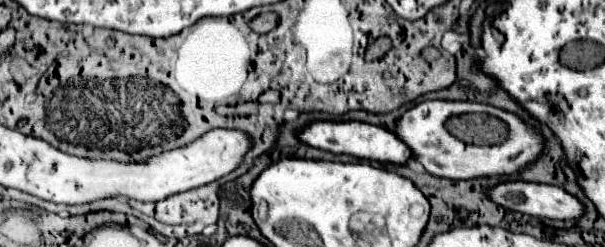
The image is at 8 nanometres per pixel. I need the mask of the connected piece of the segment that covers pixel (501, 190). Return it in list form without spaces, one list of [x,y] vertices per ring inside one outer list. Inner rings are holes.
[[[507,181],[491,189],[491,199],[507,209],[533,217],[567,221],[585,215],[585,205],[575,195],[555,185]]]

